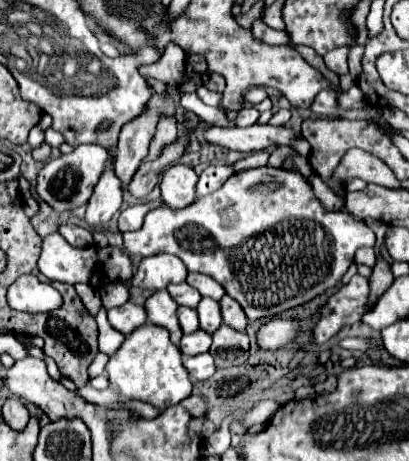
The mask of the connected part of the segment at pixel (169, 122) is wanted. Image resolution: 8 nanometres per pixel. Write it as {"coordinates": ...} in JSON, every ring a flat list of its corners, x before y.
{"coordinates":[[162,117,160,123,158,123,158,129,156,129,156,135,152,139,148,155,144,161,154,161,162,149,166,145,174,143,178,135,178,129,176,129,176,119,174,117]]}

